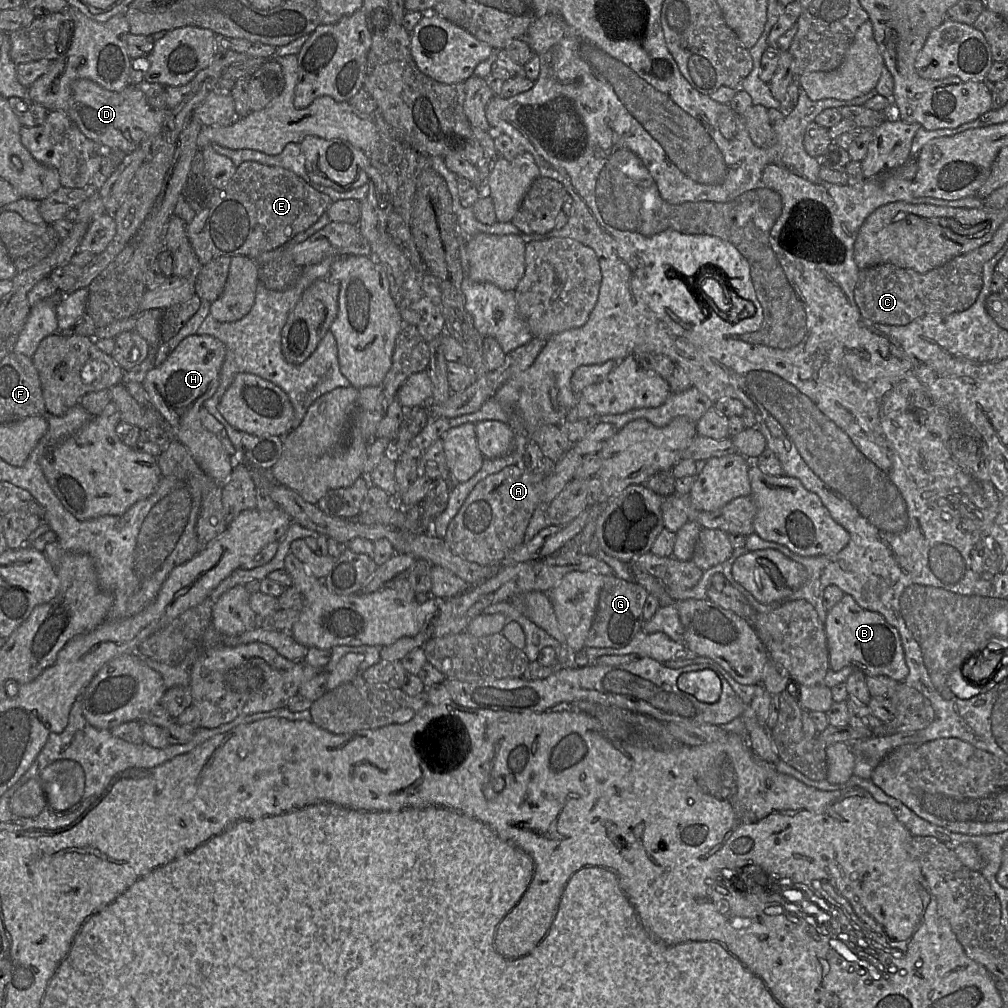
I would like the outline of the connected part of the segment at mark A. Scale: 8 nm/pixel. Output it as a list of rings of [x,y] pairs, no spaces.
[[[571,447],[555,463],[553,472],[546,477],[536,477],[522,465],[510,465],[495,474],[487,476],[477,483],[458,513],[449,523],[444,541],[454,554],[470,562],[480,565],[500,565],[511,550],[524,542],[529,521],[536,508],[547,506],[574,479],[582,457],[583,455]]]

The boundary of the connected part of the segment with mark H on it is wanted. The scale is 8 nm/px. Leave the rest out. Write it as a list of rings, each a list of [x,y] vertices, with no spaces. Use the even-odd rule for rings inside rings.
[[[210,335],[187,336],[162,365],[150,370],[142,383],[152,405],[167,420],[175,438],[189,451],[201,469],[221,486],[231,477],[232,457],[225,451],[220,439],[201,423],[199,410],[219,385],[219,374],[226,355],[225,345]]]

